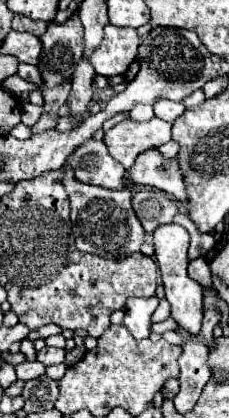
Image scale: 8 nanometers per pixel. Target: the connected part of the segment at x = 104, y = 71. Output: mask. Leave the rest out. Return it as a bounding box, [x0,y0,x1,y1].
[88,24,140,76]

